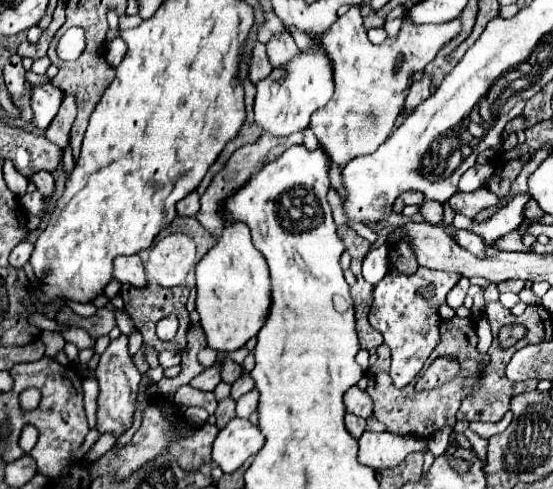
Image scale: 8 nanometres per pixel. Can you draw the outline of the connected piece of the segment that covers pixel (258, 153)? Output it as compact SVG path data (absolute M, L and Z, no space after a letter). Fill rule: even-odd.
M303 131L293 133L293 135L289 135L289 137L275 137L275 135L271 135L271 133L263 133L263 135L259 137L259 141L237 149L237 151L231 155L231 159L227 161L227 165L213 177L211 185L207 187L207 191L201 195L201 209L199 209L199 213L197 213L197 221L199 221L211 235L219 235L219 231L223 229L223 219L221 219L221 215L219 215L219 209L221 209L223 199L227 199L227 197L229 197L231 193L235 193L241 185L245 185L247 179L251 177L251 173L255 173L255 169L259 169L263 163L273 161L279 153L287 151L289 145L301 145L301 143L303 143Z

